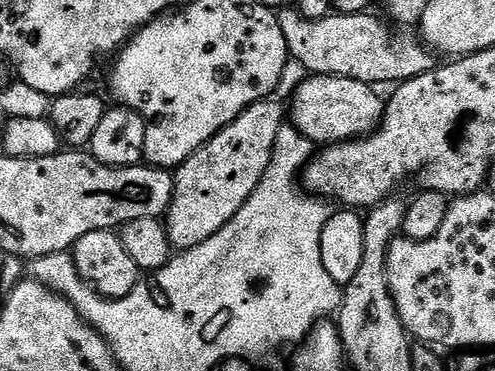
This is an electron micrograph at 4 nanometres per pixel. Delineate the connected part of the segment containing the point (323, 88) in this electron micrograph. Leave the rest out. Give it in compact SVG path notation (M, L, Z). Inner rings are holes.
M307 76L306 80L294 90L289 98L288 121L294 128L300 131L310 141L319 146L338 145L341 141L353 141L357 138L373 133L382 122L384 112L383 98L378 98L379 90L373 85L366 85L363 81L357 81L351 77L319 77Z

